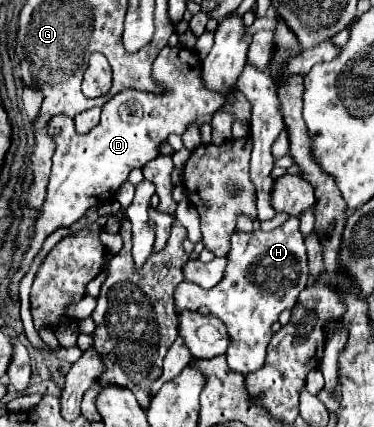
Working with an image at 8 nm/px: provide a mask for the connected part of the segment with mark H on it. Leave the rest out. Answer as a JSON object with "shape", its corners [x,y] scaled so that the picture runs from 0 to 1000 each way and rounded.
{"shape":[[[786,508],[730,541],[687,536],[655,546],[634,536],[628,550],[618,550],[607,635],[580,672],[537,677],[521,663],[484,658],[468,681],[468,714],[473,728],[527,728],[532,719],[553,719],[564,738],[586,742],[612,780],[612,813],[602,827],[612,859],[644,878],[666,878],[709,850],[709,817],[725,799],[725,761],[741,752],[751,728],[789,719],[794,696],[821,663],[821,588],[810,574],[802,515]]]}

